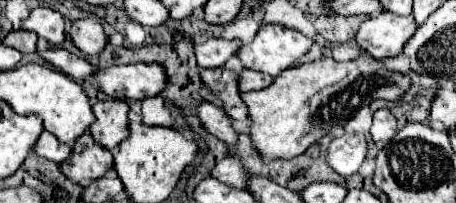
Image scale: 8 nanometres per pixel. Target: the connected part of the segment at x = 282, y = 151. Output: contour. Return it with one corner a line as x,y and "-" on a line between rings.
363,54
351,62
335,62
333,58
319,58
281,72
267,88
241,94
249,108
249,136
253,148
259,152
263,164
273,160
291,160
301,156
311,144
325,134
335,134
355,116
355,110
371,100
399,100
409,88
409,78
385,70
381,60

